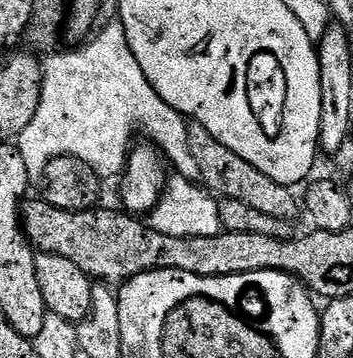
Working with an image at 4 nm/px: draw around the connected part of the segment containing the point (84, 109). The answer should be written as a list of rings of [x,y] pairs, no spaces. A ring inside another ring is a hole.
[[[112,23],[102,26],[82,47],[46,58],[41,103],[37,107],[37,115],[33,115],[33,123],[29,123],[29,127],[25,127],[25,131],[19,134],[17,148],[25,159],[28,174],[31,175],[42,174],[48,161],[53,159],[76,157],[89,163],[89,167],[93,167],[93,171],[101,179],[115,176],[118,178],[127,168],[127,158],[136,140],[135,132],[140,129],[147,133],[146,140],[154,145],[173,167],[175,164],[174,170],[178,174],[198,182],[201,178],[201,167],[197,167],[193,147],[189,145],[188,124],[188,118],[169,107],[169,103],[165,103],[165,99],[157,95],[149,79],[145,79],[141,63],[137,63],[122,25]]]

